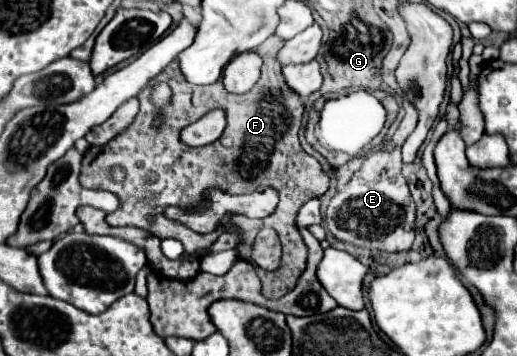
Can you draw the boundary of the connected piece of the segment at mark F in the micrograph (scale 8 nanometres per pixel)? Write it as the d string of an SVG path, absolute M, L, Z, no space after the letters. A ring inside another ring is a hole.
M271 35L265 43L255 47L255 53L261 55L263 67L261 67L261 77L257 85L245 93L245 95L229 95L225 91L223 83L217 81L213 85L193 85L187 83L179 63L173 61L157 79L155 83L167 83L171 85L171 103L165 107L155 107L151 103L151 91L145 89L143 95L139 97L141 101L141 111L133 125L123 133L117 135L111 143L105 147L91 147L85 157L83 157L83 169L81 169L81 185L87 189L103 189L111 191L119 197L121 205L119 211L107 215L109 225L133 225L151 231L153 235L167 235L173 239L179 239L185 245L185 251L197 253L209 249L217 237L221 235L223 225L219 225L215 231L201 235L177 221L169 221L163 217L163 209L169 205L179 207L183 210L207 210L207 201L203 193L209 187L221 187L223 191L231 194L251 193L251 191L261 191L267 187L275 187L279 191L279 207L273 215L265 219L249 219L249 217L235 217L235 223L241 227L247 227L245 233L245 243L239 245L241 257L249 263L251 259L251 249L255 235L267 225L273 227L279 233L279 239L283 243L283 265L281 269L269 273L263 269L257 269L257 275L261 277L263 283L263 295L269 299L283 297L289 293L295 285L297 279L301 277L301 271L305 271L307 265L307 247L303 243L303 237L297 229L295 217L301 209L303 203L309 199L321 197L329 189L329 175L323 171L321 163L305 153L299 145L299 127L301 127L301 117L305 111L305 105L301 97L287 87L283 73L281 73L281 63L277 61L277 53L283 47L283 39L277 35ZM211 109L223 109L227 113L227 127L225 135L233 139L233 145L225 149L219 141L205 145L205 147L187 147L181 143L181 129L195 123L201 119L207 111ZM163 113L165 123L159 129L153 129L153 117ZM115 166L120 166L125 170L125 179L117 183L111 177L111 171Z

